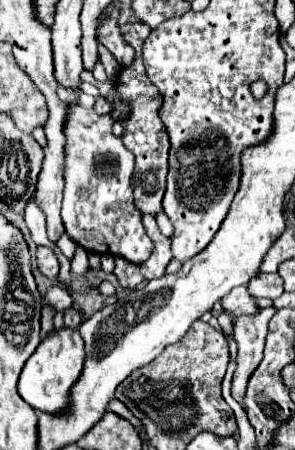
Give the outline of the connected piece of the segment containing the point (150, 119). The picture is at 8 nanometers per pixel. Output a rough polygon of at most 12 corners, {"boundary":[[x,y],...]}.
{"boundary":[[146,23],[120,25],[134,63],[116,75],[130,105],[122,143],[134,153],[134,205],[162,211],[170,137],[160,91],[142,67]]}

